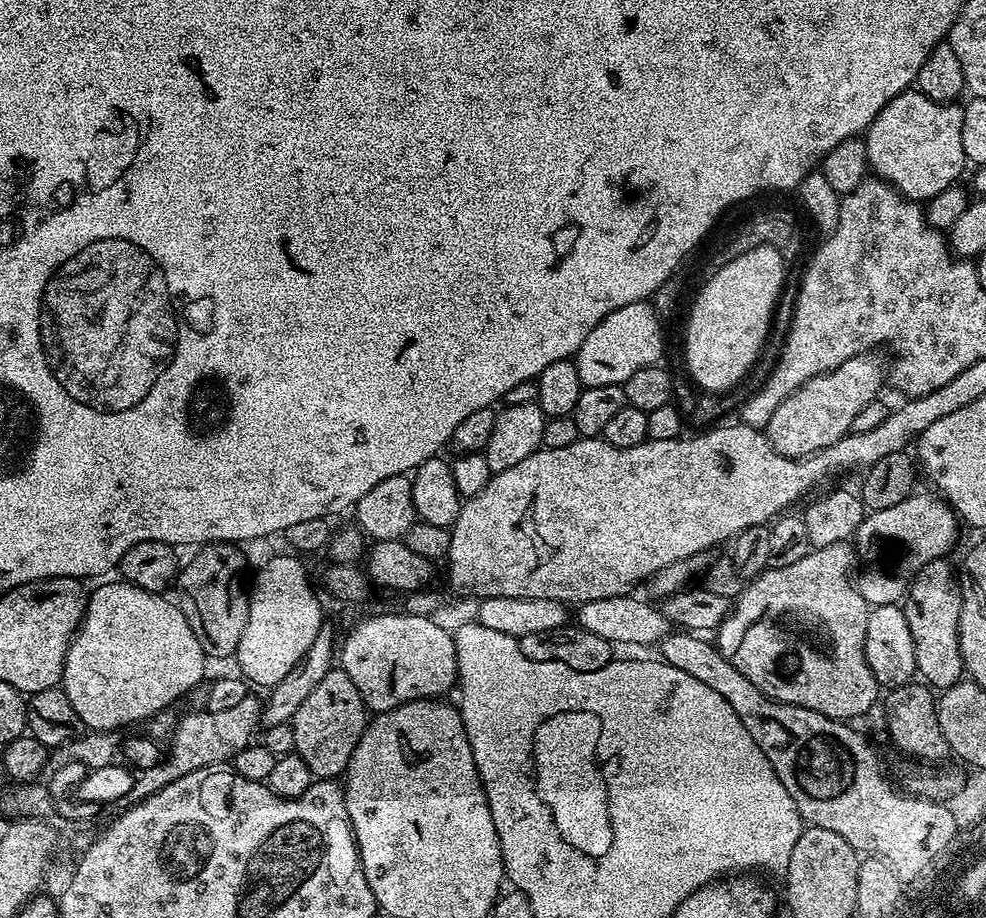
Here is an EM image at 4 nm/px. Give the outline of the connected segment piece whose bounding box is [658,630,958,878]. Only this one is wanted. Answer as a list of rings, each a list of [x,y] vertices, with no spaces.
[[[673,630],[660,641],[658,651],[659,659],[664,663],[691,674],[698,678],[698,682],[706,682],[710,690],[722,694],[722,698],[730,702],[730,710],[742,718],[742,726],[750,730],[750,738],[758,742],[758,750],[762,750],[770,766],[774,766],[774,774],[778,774],[782,786],[786,786],[786,794],[794,798],[794,806],[798,806],[798,814],[805,825],[842,834],[857,854],[880,857],[901,878],[916,878],[927,873],[937,852],[945,849],[948,839],[958,835],[954,814],[947,803],[905,794],[888,781],[875,746],[858,729],[852,728],[856,726],[842,720],[831,720],[826,714],[818,714],[818,710],[806,710],[764,696],[762,690],[758,690],[758,686],[754,686],[754,682],[750,682],[750,678],[746,678],[746,674],[742,674],[742,670],[731,664],[713,641],[703,635]]]

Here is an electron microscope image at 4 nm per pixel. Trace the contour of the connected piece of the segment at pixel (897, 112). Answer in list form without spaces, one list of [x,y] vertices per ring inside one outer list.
[[[909,90],[898,94],[874,118],[866,135],[863,137],[868,151],[868,168],[879,179],[892,185],[907,200],[927,202],[933,200],[942,190],[953,187],[956,180],[964,172],[966,161],[962,150],[962,114],[963,107],[959,103],[939,104],[918,90]]]

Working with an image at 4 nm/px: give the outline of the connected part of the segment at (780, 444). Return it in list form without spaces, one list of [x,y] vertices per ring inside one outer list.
[[[865,354],[850,358],[846,362],[842,362],[842,366],[838,366],[826,374],[818,374],[806,381],[798,390],[794,390],[794,394],[787,396],[778,406],[778,410],[774,410],[774,414],[770,414],[770,422],[766,426],[770,446],[786,458],[803,460],[810,454],[834,446],[843,436],[848,435],[852,431],[854,417],[861,412],[862,406],[870,406],[870,402],[881,395],[880,387],[886,384],[885,365],[883,368],[876,356],[879,355]]]

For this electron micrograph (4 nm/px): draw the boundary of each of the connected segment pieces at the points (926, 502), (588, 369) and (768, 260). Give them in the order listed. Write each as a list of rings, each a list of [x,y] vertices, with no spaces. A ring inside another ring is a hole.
[[[913,494],[898,502],[898,506],[890,506],[890,510],[868,512],[860,524],[854,537],[854,556],[858,561],[858,572],[860,568],[858,587],[862,598],[870,606],[900,604],[905,599],[909,583],[916,572],[930,562],[945,559],[949,555],[947,552],[955,546],[958,517],[943,498],[936,494],[931,495]]]
[[[639,300],[608,314],[586,334],[586,342],[576,351],[574,363],[583,387],[624,385],[630,374],[638,374],[651,364],[660,364],[664,352],[662,317],[651,303]]]
[[[758,246],[738,254],[730,262],[719,265],[716,273],[705,282],[692,304],[692,313],[688,316],[688,329],[684,332],[684,360],[688,363],[688,372],[696,379],[696,384],[708,394],[723,394],[736,387],[760,359],[760,351],[768,339],[768,330],[772,327],[772,313],[780,292],[786,287],[784,280],[786,258],[774,246]]]

